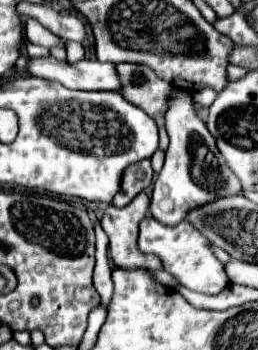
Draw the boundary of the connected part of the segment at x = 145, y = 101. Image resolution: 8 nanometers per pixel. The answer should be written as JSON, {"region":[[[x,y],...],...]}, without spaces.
{"region":[[[117,64],[115,70],[121,82],[123,98],[145,110],[157,122],[159,146],[161,150],[165,150],[169,138],[163,126],[163,114],[167,110],[167,94],[173,90],[173,86],[143,64]]]}

